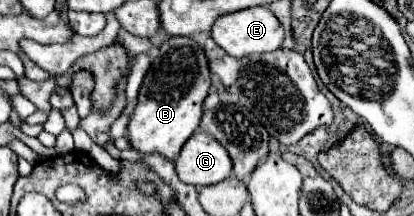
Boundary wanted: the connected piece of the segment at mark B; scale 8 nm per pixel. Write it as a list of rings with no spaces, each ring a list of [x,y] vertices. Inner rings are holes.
[[[174,36],[168,42],[164,42],[160,46],[160,54],[154,58],[144,84],[140,88],[140,96],[138,96],[138,104],[134,108],[134,114],[130,116],[126,134],[130,140],[130,146],[140,152],[140,154],[160,154],[166,160],[174,162],[180,148],[184,146],[184,142],[194,134],[194,130],[200,124],[202,118],[202,102],[210,92],[210,70],[208,70],[208,62],[204,56],[204,50],[186,36]]]

